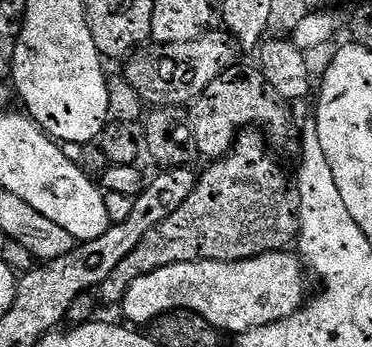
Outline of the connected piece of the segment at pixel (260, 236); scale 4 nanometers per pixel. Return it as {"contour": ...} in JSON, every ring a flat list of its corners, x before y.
{"contour":[[246,130,238,135,232,153,221,160,212,161,209,169,198,175,197,184,187,194,187,202,171,214,159,226,147,230,143,242,107,274,99,289,100,303,107,306,120,305,121,300,127,294,131,282,151,274,155,270,163,270,163,266,175,266,176,264,198,264,201,260,211,262,239,262,250,260,256,256,262,256,268,252,283,252,290,247,289,243,298,239,301,231,301,195,296,187,291,186,291,180,285,177,285,172,269,157,270,145,266,137,257,130]]}

